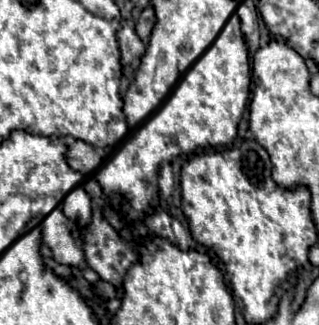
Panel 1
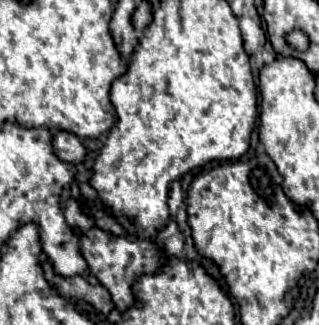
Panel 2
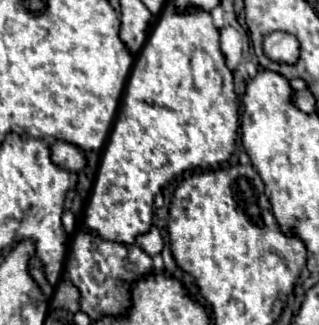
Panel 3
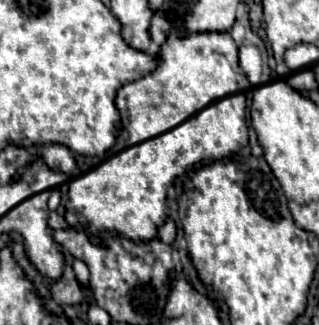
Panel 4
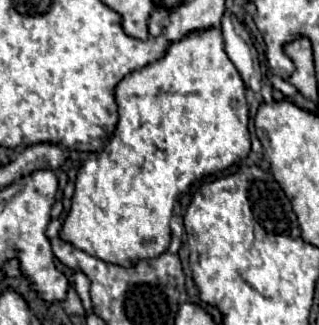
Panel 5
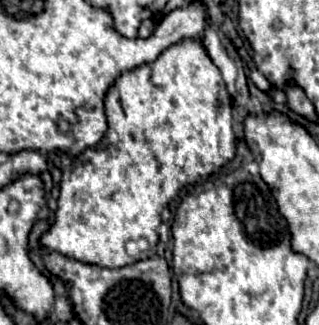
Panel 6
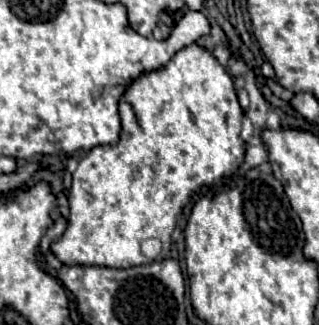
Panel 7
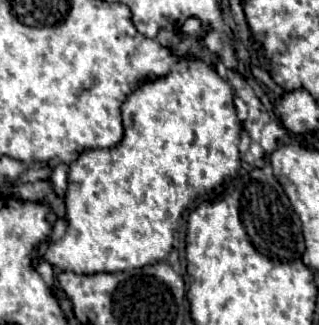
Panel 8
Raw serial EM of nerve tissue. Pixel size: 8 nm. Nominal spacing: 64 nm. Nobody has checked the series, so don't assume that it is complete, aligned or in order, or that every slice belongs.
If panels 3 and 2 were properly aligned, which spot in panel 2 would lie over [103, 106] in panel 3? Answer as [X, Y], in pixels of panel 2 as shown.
[93, 96]

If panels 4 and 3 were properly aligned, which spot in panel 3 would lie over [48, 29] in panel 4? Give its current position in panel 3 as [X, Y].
[53, 31]

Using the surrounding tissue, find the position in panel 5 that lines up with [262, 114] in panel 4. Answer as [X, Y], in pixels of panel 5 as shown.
[266, 122]

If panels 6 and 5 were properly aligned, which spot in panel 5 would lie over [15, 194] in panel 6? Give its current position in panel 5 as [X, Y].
[28, 193]

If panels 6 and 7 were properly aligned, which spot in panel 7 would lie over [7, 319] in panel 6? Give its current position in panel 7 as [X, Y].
[20, 318]

